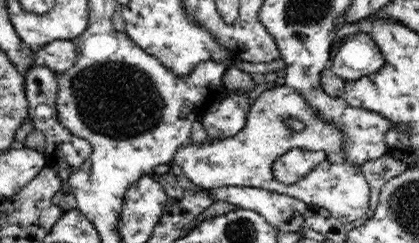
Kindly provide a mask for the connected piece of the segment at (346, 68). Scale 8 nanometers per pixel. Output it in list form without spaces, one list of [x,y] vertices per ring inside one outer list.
[[[368,33],[346,37],[332,47],[330,69],[344,80],[354,83],[384,67],[384,57]]]

